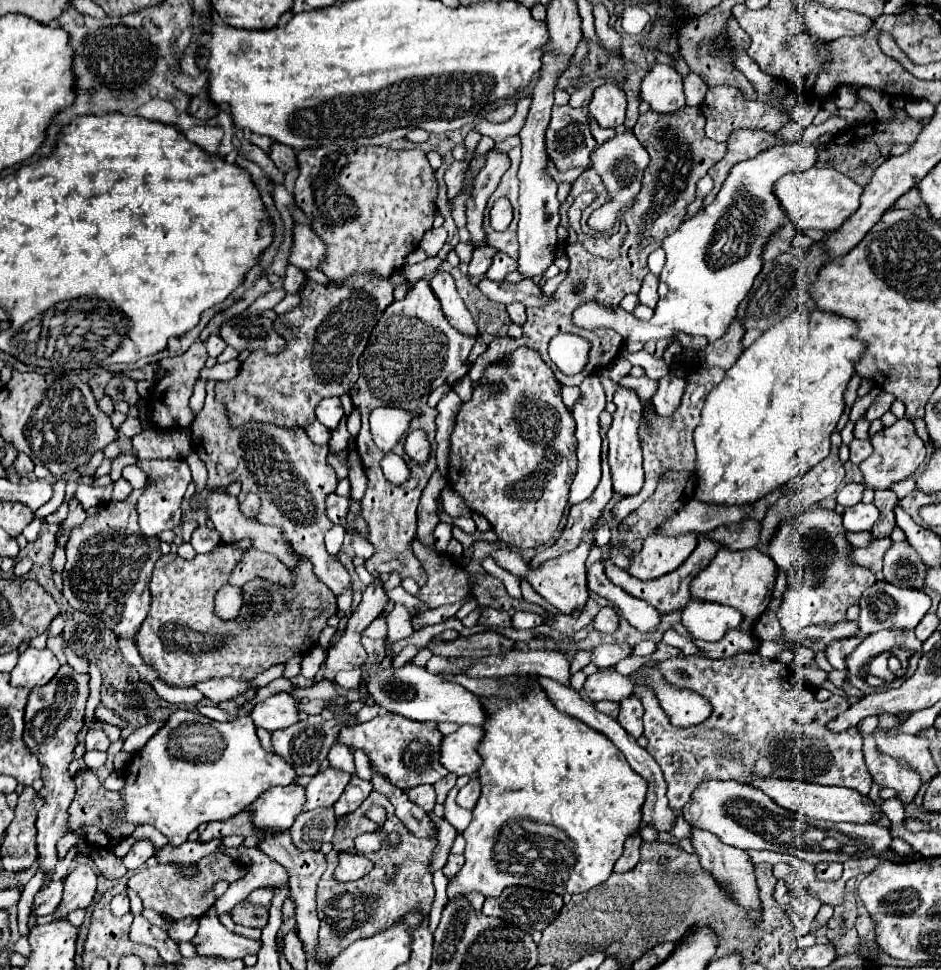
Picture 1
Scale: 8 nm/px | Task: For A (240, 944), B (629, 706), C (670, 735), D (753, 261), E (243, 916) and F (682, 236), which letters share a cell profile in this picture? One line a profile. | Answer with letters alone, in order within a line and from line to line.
A
B
C
D F
E

